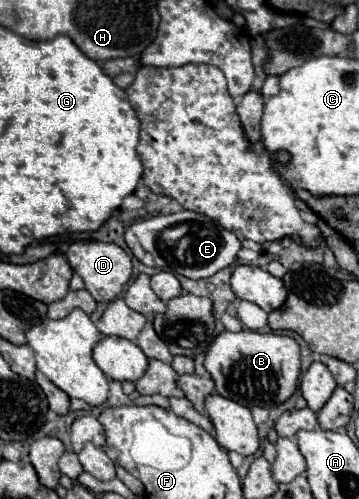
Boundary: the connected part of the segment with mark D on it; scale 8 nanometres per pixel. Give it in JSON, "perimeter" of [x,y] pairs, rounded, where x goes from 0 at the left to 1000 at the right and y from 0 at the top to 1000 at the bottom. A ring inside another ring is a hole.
{"perimeter":[[[203,485],[187,505],[181,505],[192,533],[231,557],[237,577],[248,581],[248,589],[270,601],[270,605],[309,605],[320,601],[348,569],[359,565],[368,553],[368,519],[354,513],[354,505],[343,497],[331,497],[326,489],[292,489],[292,485]]]}

